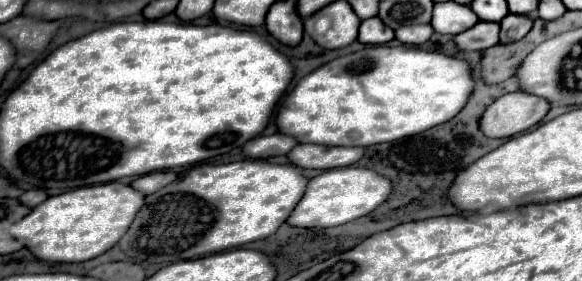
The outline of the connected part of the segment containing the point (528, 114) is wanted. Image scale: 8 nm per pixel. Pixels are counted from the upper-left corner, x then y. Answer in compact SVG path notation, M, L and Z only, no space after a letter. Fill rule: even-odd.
M505 94L501 98L497 98L481 116L479 120L479 130L487 136L487 138L509 138L515 136L519 132L525 132L529 128L533 128L537 122L541 122L541 118L547 114L549 106L547 102L543 102L543 98L531 98L529 94Z

